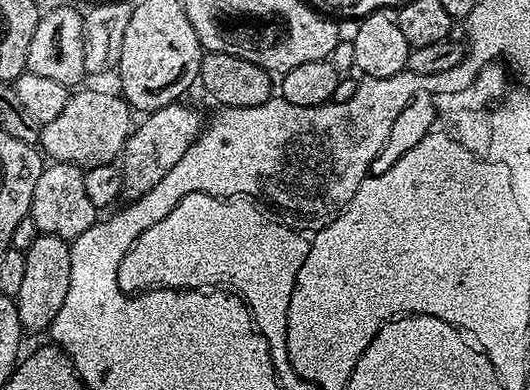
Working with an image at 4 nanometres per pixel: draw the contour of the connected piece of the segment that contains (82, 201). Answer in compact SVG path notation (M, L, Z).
M65 161L46 164L39 175L39 183L35 183L29 216L35 221L38 234L59 236L68 243L98 224L99 210L87 195L85 169L79 165L68 165Z

